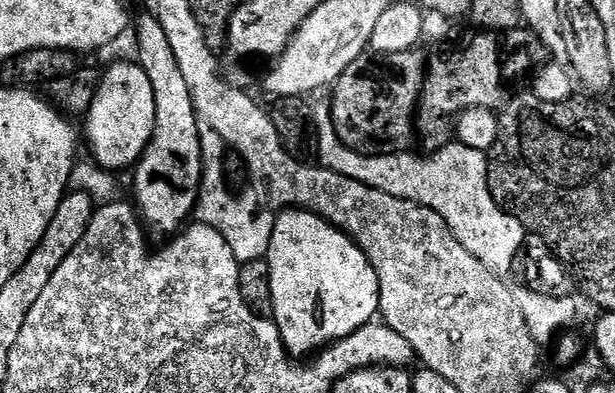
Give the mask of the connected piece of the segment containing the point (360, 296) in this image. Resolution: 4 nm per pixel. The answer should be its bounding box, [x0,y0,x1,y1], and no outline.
[267,209,383,352]

